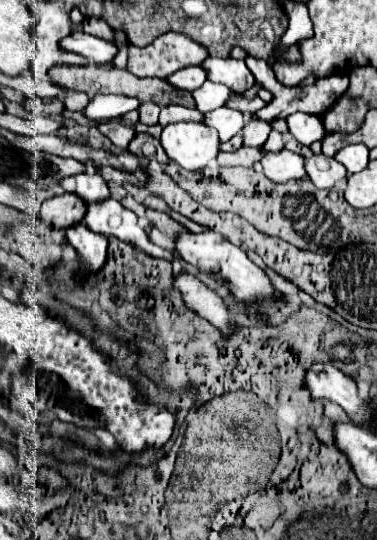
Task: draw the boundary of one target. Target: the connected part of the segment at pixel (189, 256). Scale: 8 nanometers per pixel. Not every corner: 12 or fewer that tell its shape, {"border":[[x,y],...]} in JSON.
{"border":[[181,232],[175,250],[241,300],[281,298],[245,250],[215,232]]}

